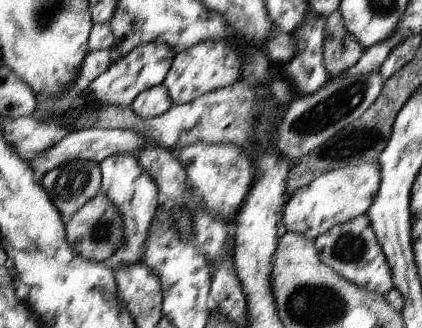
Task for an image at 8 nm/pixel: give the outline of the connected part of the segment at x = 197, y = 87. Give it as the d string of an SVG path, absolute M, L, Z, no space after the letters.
M231 41L203 42L174 54L170 70L161 85L168 89L173 106L188 104L201 98L202 95L221 90L237 82L241 77L241 61L240 50Z

